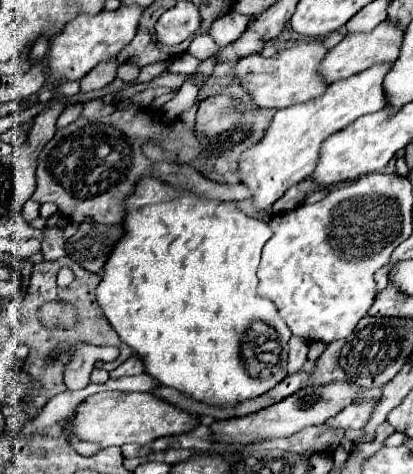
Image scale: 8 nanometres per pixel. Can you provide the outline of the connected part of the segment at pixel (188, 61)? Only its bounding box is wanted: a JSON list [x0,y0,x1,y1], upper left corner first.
[168,53,200,75]

